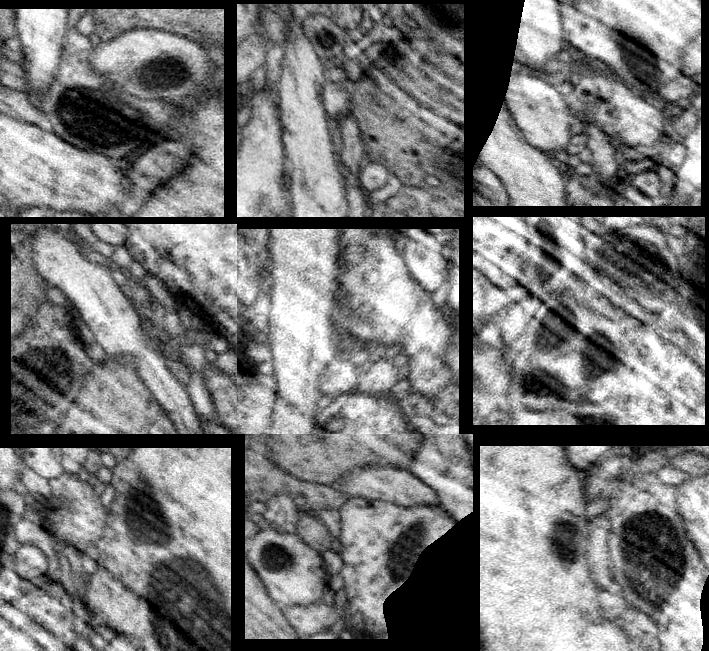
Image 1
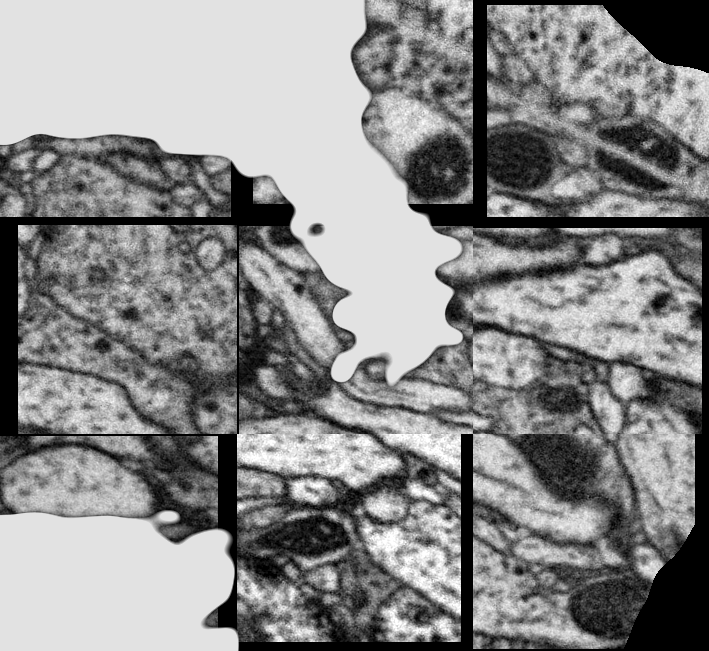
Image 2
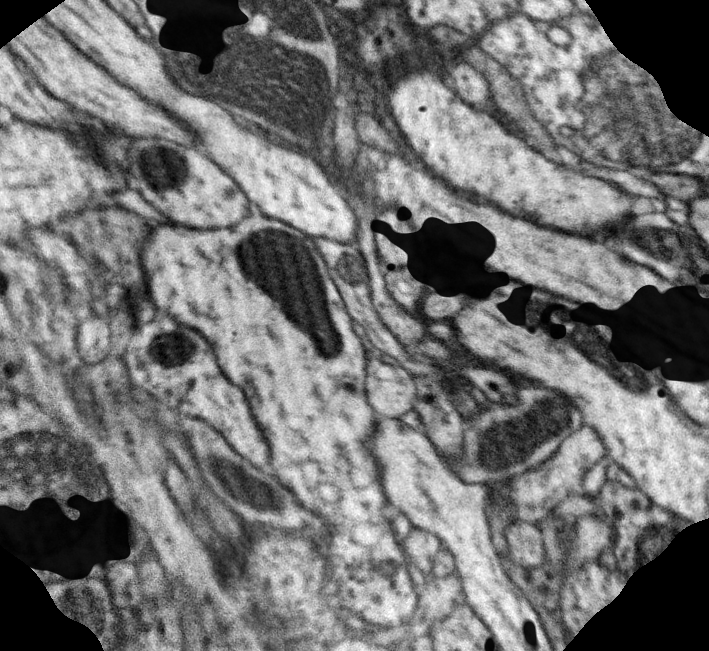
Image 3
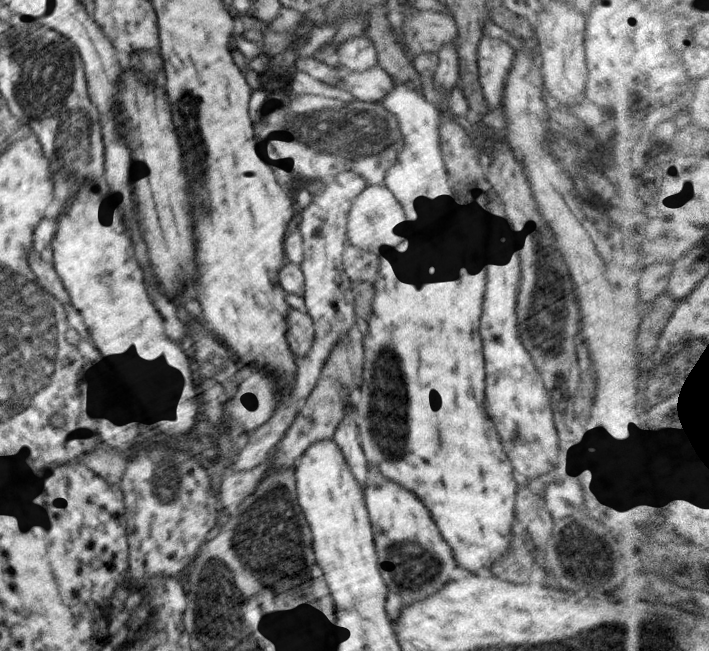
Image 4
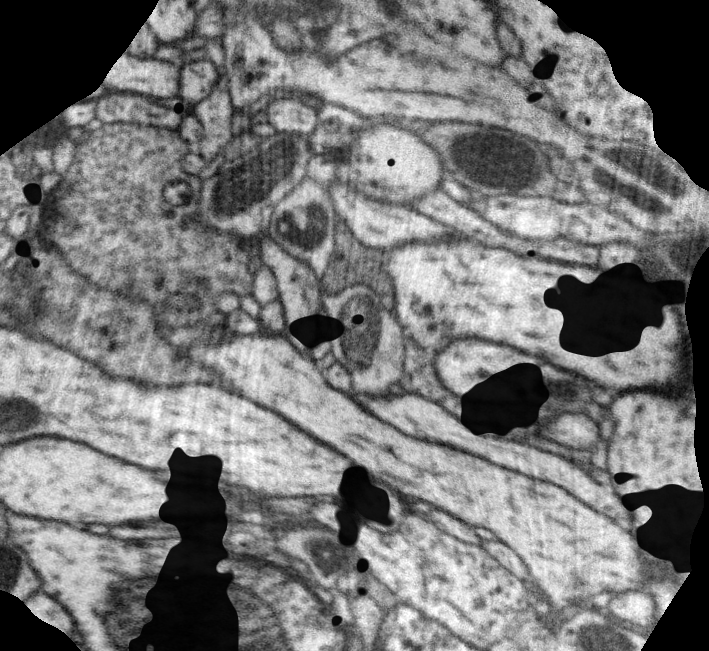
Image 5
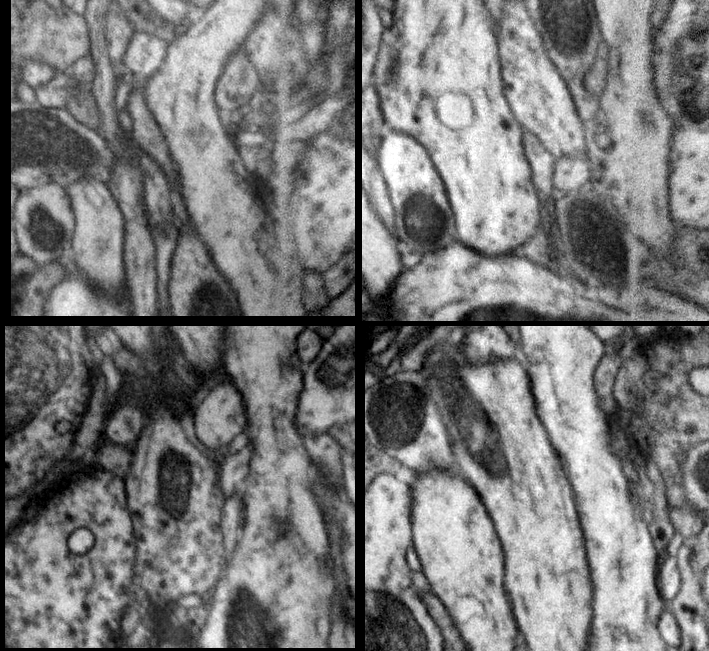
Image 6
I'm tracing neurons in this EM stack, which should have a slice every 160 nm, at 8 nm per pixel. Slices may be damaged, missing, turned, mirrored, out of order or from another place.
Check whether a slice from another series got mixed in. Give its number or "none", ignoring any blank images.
1

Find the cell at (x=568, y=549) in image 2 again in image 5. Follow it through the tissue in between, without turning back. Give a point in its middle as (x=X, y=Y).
(x=513, y=562)

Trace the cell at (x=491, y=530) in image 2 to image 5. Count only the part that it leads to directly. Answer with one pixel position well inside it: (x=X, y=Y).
(x=444, y=521)

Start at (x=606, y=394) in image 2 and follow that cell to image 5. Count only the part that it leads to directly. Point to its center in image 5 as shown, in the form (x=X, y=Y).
(x=575, y=430)

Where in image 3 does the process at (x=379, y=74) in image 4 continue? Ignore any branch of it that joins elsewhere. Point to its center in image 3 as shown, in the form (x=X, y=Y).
(x=531, y=496)

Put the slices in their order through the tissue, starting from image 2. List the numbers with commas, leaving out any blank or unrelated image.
2, 5, 6, 4, 3

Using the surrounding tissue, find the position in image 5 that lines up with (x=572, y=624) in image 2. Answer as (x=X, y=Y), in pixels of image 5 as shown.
(x=565, y=644)

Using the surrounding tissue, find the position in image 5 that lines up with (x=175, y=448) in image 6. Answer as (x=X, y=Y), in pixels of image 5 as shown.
(x=386, y=550)

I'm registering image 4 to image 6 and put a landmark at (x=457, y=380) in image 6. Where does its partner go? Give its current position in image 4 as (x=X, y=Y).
(x=105, y=49)

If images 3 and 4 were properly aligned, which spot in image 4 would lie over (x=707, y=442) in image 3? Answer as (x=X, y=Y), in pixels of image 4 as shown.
(x=160, y=28)

